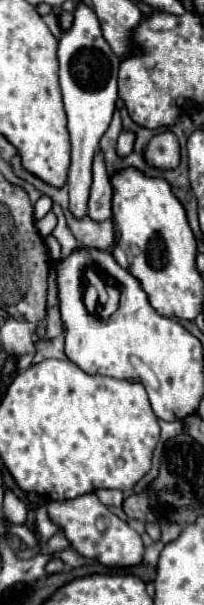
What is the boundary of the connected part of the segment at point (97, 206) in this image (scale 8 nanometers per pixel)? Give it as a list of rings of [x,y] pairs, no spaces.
[[[98,152],[94,156],[94,182],[90,190],[90,202],[88,202],[88,216],[94,222],[104,222],[112,216],[112,186],[108,182],[108,172],[104,166],[104,154]]]

